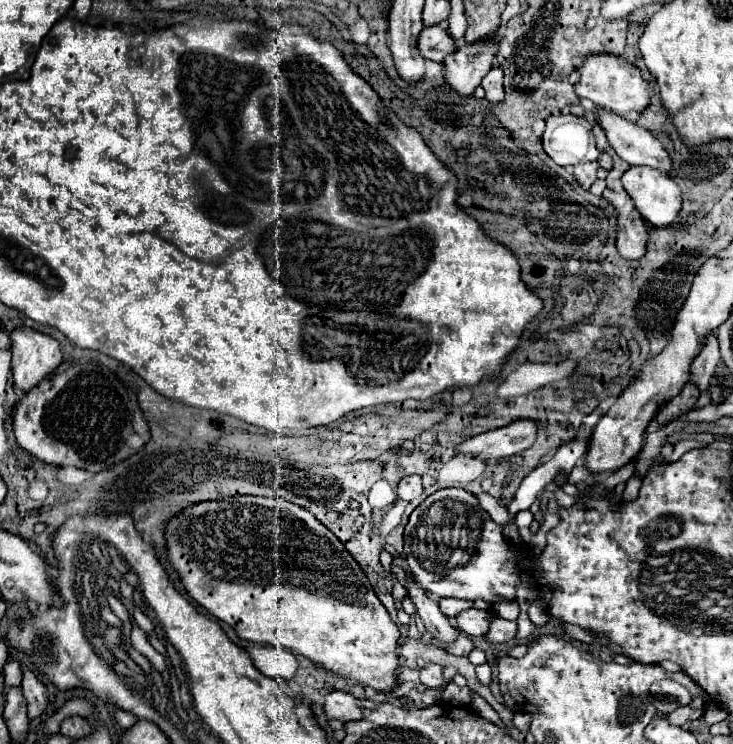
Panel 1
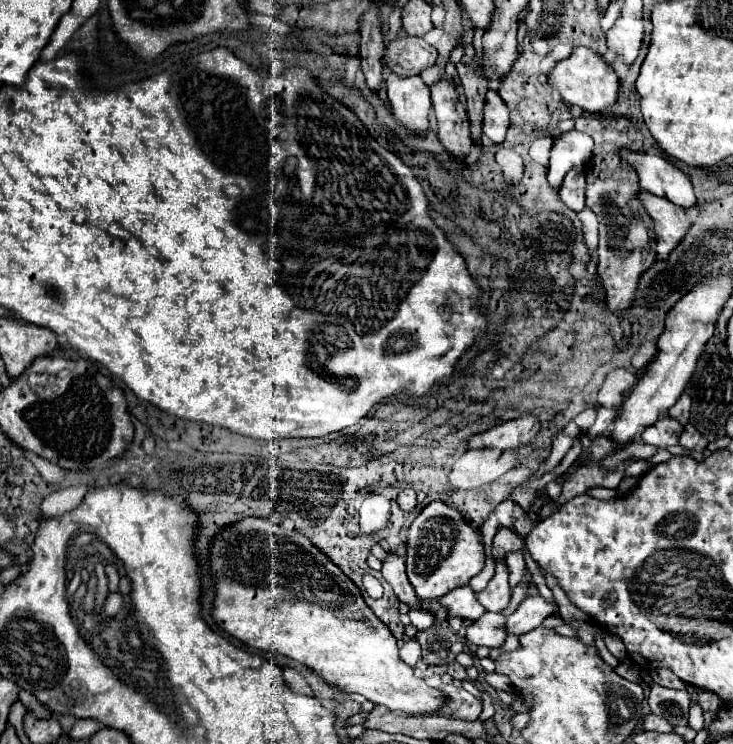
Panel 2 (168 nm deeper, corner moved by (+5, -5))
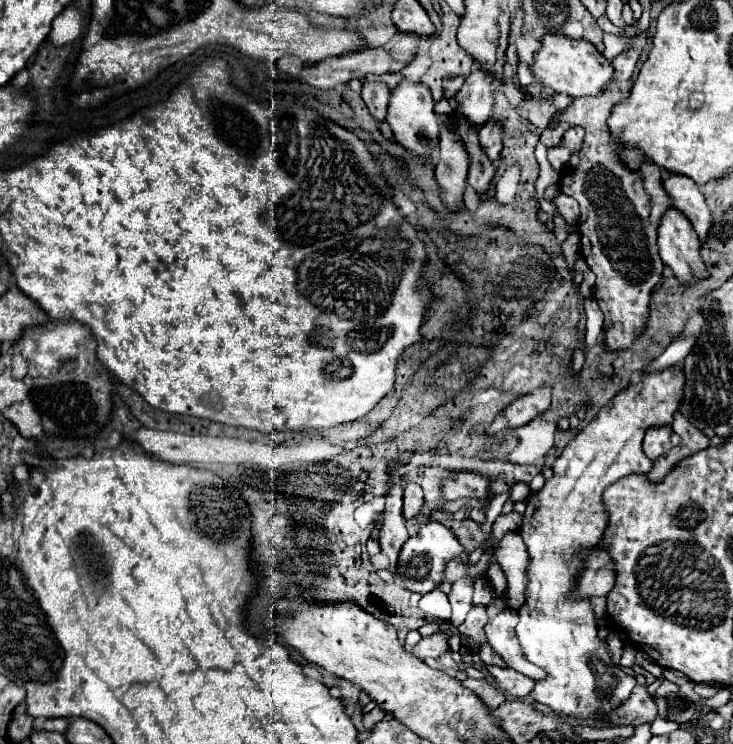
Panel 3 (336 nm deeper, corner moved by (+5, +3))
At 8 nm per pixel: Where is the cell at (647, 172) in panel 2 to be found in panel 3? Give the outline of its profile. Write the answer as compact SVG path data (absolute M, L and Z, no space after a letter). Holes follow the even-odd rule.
M669 173L671 177L665 177L665 191L669 193L673 205L689 217L693 223L699 239L705 239L709 227L711 227L711 213L707 209L705 197L701 195L699 187L689 181L689 177L681 177L675 173Z

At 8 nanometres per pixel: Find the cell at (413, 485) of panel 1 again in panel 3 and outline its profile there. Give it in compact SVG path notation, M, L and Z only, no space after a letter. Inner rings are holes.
M407 483L403 491L403 515L407 519L415 517L419 513L419 507L423 505L423 491L417 483Z

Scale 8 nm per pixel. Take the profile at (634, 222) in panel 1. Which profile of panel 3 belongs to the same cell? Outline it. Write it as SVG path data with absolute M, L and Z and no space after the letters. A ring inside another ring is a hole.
M647 33L635 35L633 47L613 59L615 77L605 93L571 101L571 105L557 115L555 125L549 125L541 133L541 143L553 147L571 125L581 125L587 131L581 151L571 157L569 167L561 173L559 187L581 205L581 255L597 275L593 295L605 315L605 345L611 351L629 347L645 329L649 297L663 275L663 261L657 253L657 225L671 205L671 199L661 185L661 169L655 165L641 165L641 173L629 173L629 169L617 161L617 145L613 145L607 125L613 105L619 105L629 97L633 69L645 43Z

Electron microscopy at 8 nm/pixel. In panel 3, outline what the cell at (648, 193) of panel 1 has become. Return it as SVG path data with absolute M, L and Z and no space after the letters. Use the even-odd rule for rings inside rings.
M675 207L665 211L661 225L657 229L659 255L667 267L675 273L677 279L691 285L701 277L707 277L705 263L701 261L699 247L701 241L691 225L691 221Z

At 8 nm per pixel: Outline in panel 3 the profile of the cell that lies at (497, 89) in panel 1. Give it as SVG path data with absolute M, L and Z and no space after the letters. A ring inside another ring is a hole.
M491 119L487 121L487 125L481 125L479 129L479 141L481 141L481 147L485 149L485 153L489 155L489 159L493 163L499 161L499 155L501 155L501 149L503 149L503 125L499 119Z

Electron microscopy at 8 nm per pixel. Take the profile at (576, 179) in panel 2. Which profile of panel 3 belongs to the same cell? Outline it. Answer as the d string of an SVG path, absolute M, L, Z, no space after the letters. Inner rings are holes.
M559 193L559 195L555 197L555 203L557 203L559 213L561 213L571 225L577 225L575 221L579 221L579 215L581 215L577 201L573 201L573 197L567 197L565 193Z

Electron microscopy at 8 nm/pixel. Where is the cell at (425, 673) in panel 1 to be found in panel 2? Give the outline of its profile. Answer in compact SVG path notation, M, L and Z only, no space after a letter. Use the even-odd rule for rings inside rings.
M459 689L459 695L449 697L449 709L451 709L451 717L463 719L463 721L473 721L481 715L483 703L479 697L467 693L465 689Z

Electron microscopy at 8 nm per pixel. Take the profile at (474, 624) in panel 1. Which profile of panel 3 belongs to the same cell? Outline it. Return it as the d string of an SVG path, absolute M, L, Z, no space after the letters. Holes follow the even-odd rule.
M505 609L505 615L501 615L501 619L489 621L485 625L485 635L487 635L487 641L491 643L491 647L505 659L505 663L511 669L515 669L535 681L545 677L545 671L531 665L521 653L519 641L515 637L515 611ZM507 615L509 615L509 619L507 619Z

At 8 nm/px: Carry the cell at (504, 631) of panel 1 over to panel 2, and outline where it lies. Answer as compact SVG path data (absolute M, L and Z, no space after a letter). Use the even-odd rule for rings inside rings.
M541 595L527 597L525 601L521 601L517 611L511 617L507 617L507 633L509 635L527 633L527 631L539 627L543 623L543 619L549 615L555 615L553 601L547 601Z

